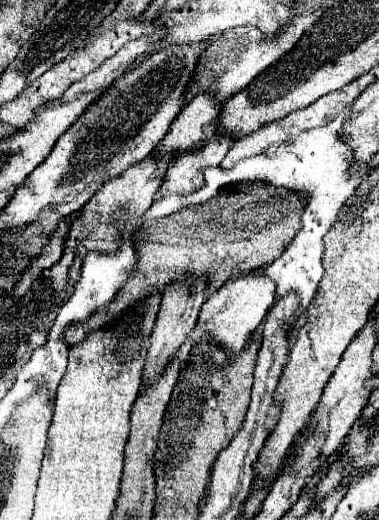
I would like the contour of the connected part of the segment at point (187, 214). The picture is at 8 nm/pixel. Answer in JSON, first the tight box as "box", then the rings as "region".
{"box":[63,181,307,345],"region":[[[243,181],[223,187],[221,193],[201,205],[185,207],[179,213],[145,221],[131,235],[131,243],[137,253],[135,273],[121,287],[121,291],[111,299],[109,305],[101,307],[95,317],[87,323],[71,323],[63,331],[63,343],[73,345],[83,341],[91,331],[111,325],[125,309],[133,307],[141,297],[149,293],[165,293],[177,277],[185,275],[207,275],[207,285],[217,291],[233,273],[243,273],[245,269],[259,269],[275,261],[293,241],[301,229],[301,213],[307,205],[307,195],[301,195],[287,187],[273,187],[263,181]]]}

